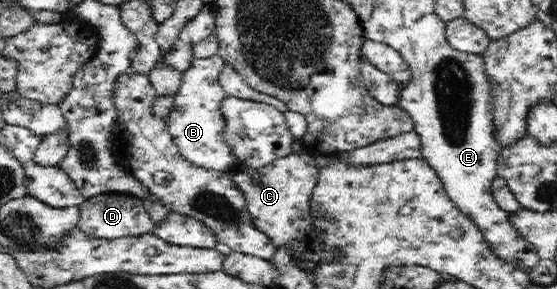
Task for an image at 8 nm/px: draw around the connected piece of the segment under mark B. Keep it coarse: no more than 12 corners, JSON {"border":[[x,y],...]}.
{"border":[[217,54],[182,74],[166,121],[195,167],[233,171]]}

